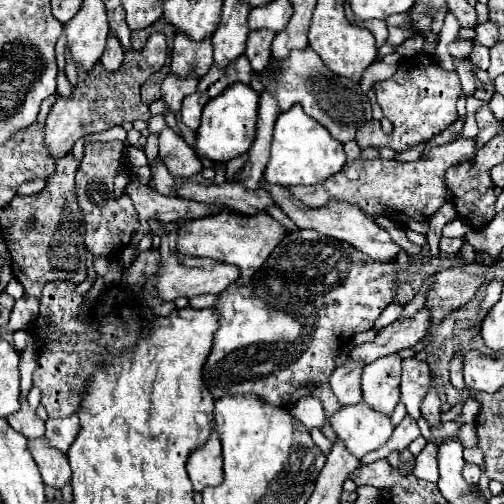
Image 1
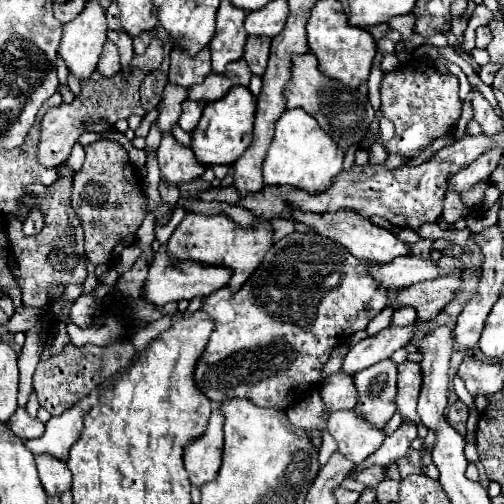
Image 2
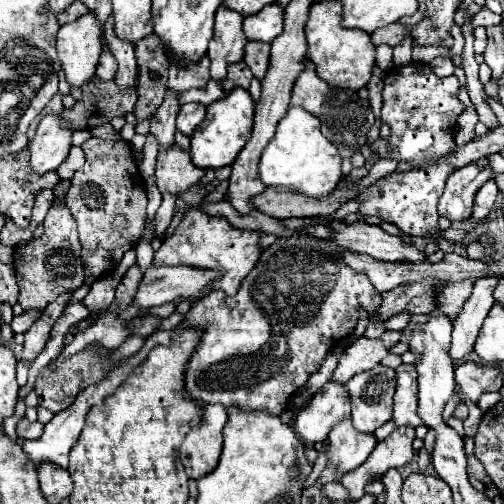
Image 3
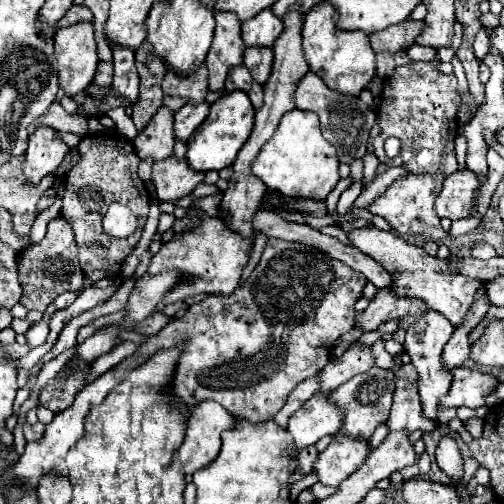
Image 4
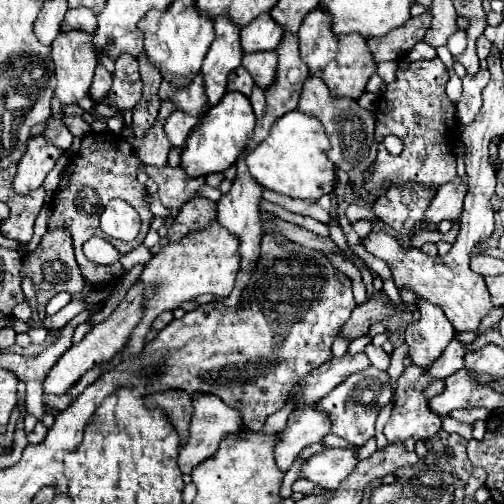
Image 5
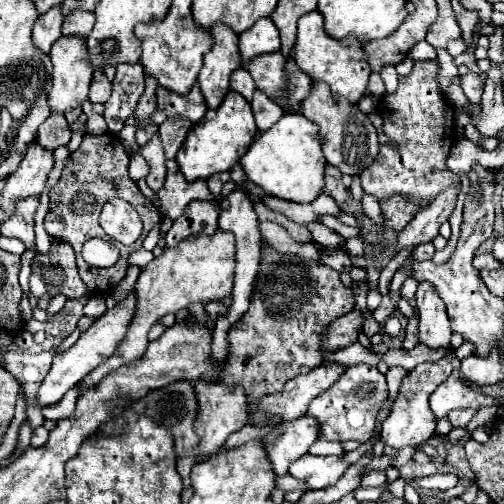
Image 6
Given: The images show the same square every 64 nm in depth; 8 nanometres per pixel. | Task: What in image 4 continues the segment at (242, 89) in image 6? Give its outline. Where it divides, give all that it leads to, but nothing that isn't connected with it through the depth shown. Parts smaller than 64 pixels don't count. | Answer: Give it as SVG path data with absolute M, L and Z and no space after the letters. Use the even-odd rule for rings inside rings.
M244 64L230 68L228 70L228 80L226 80L226 92L234 92L234 90L242 90L248 92L252 84L252 76L248 72L248 68Z

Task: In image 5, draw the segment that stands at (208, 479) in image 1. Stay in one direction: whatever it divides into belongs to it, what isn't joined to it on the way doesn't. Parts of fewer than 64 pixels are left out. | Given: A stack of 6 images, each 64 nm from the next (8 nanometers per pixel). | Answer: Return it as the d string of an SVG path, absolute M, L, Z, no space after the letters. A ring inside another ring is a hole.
M196 394L194 396L194 414L192 414L192 422L188 428L188 442L180 448L178 454L178 466L182 470L182 474L190 474L194 470L194 466L198 466L200 462L208 460L212 454L218 452L218 446L222 442L222 438L230 432L238 432L244 424L240 420L240 412L236 408L226 406L220 398L212 396L212 394Z

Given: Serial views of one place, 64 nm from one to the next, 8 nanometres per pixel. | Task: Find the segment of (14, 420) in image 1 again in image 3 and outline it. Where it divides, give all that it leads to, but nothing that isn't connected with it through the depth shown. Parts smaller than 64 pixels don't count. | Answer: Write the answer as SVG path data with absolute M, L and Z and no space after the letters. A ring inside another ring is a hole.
M22 418L18 424L16 424L16 434L24 440L30 440L30 438L40 438L44 432L44 424L42 422L30 422L28 418Z

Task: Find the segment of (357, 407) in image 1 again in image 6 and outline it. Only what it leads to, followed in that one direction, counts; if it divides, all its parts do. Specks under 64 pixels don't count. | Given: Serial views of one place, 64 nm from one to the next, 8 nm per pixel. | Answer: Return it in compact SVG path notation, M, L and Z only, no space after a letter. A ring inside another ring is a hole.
M304 454L300 460L296 460L290 466L290 474L294 478L310 484L312 490L318 490L318 488L328 488L328 486L336 484L344 476L348 466L350 464L344 460L344 456Z

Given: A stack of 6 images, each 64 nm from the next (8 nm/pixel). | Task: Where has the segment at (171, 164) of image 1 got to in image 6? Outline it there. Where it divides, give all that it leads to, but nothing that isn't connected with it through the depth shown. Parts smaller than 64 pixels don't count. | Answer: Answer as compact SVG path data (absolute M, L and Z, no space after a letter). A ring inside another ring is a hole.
M138 154L131 157L129 164L129 176L137 182L140 178L145 177L149 173L149 166L146 161ZM182 172L176 174L166 174L166 182L162 186L162 190L157 192L157 196L162 204L162 210L166 212L166 216L170 216L172 220L180 218L180 214L184 212L184 208L192 202L192 200L214 200L214 196L210 194L206 180L194 180L188 182L184 178Z

